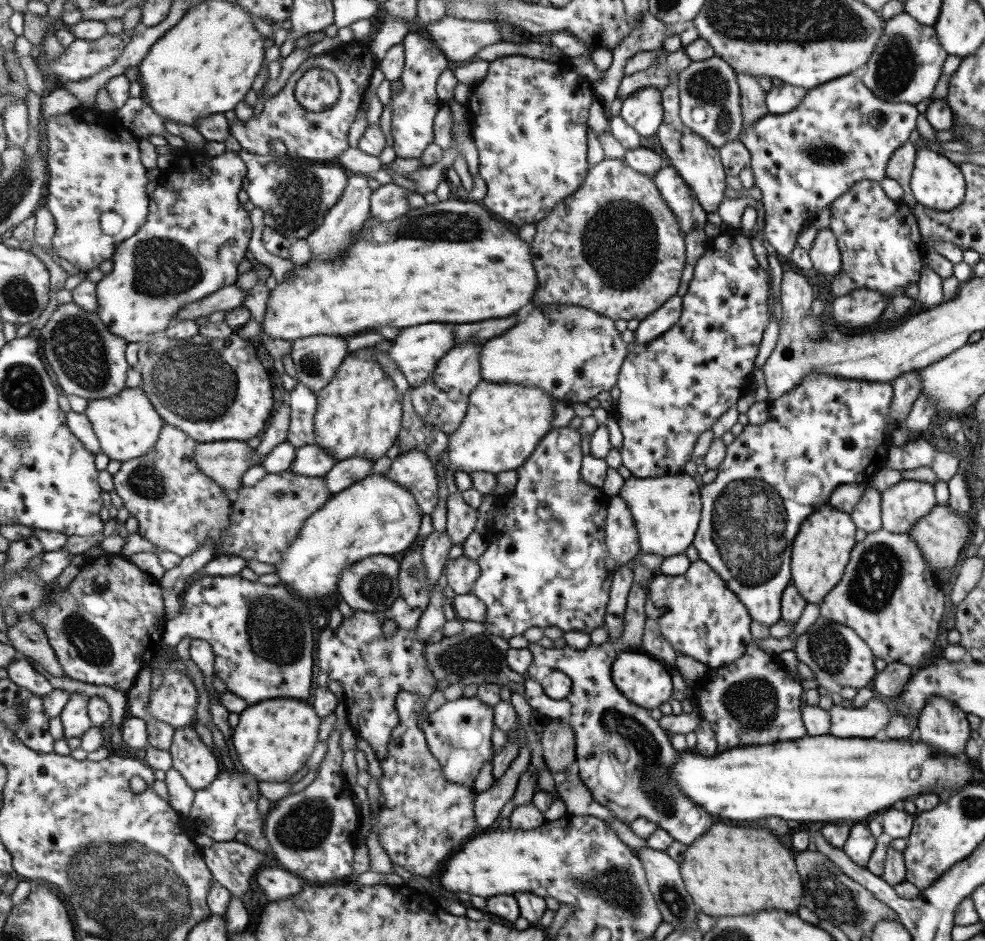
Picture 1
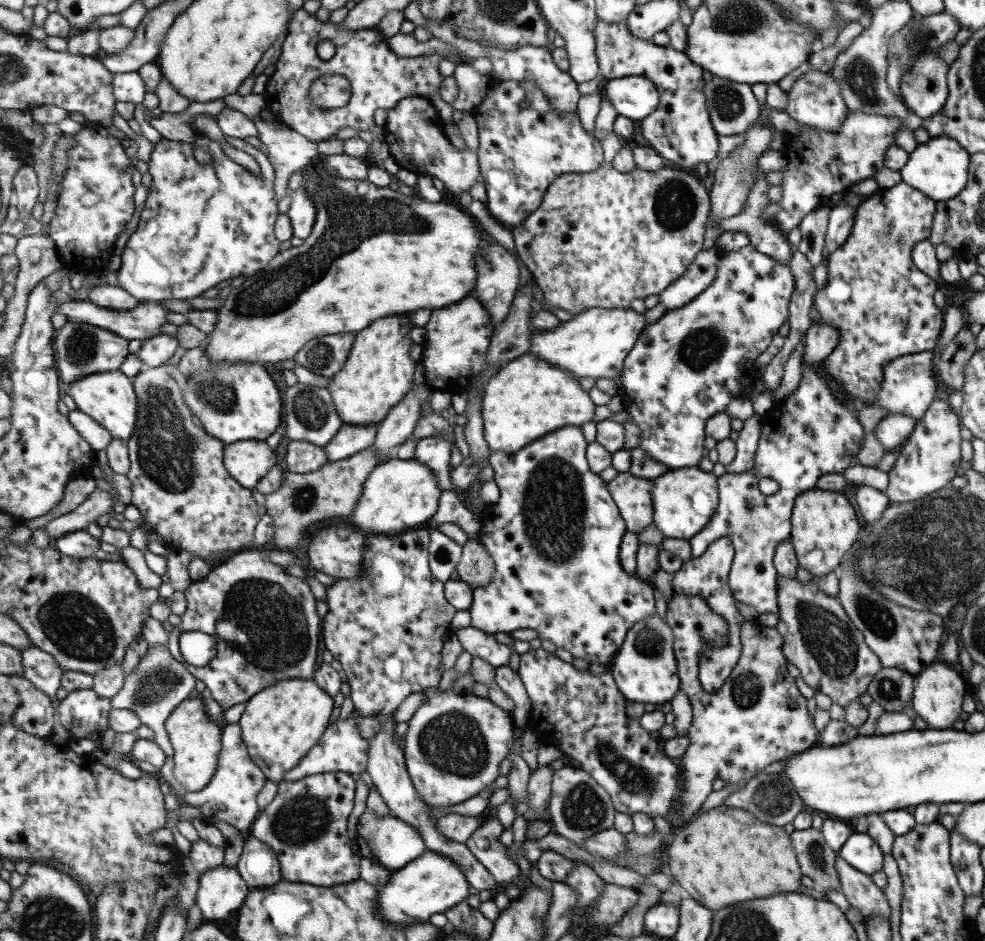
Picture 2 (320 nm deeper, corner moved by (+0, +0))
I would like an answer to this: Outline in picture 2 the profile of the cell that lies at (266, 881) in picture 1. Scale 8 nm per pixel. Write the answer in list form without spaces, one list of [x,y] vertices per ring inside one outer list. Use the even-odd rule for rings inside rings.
[[[254,837],[246,840],[236,867],[251,888],[273,886],[283,880],[281,863],[275,849]]]

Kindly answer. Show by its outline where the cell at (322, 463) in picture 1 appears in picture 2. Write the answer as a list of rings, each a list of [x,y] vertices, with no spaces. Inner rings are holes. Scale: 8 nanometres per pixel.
[[[346,424],[339,431],[338,436],[325,447],[330,461],[345,460],[366,448],[373,447],[376,441],[378,426],[353,426]]]

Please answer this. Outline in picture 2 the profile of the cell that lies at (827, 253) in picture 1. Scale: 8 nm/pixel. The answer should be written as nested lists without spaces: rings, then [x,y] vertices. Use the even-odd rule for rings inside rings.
[[[834,204],[828,214],[824,234],[825,254],[838,249],[849,236],[856,208],[850,205]]]

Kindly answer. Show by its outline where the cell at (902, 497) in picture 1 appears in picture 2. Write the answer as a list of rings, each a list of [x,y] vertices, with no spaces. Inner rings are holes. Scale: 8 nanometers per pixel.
[[[935,400],[929,403],[923,418],[917,421],[909,438],[903,441],[899,450],[895,450],[896,459],[887,471],[888,485],[884,490],[890,503],[906,503],[917,500],[949,484],[955,476],[955,470],[961,461],[959,455],[960,423],[957,411],[951,409],[948,402]]]

